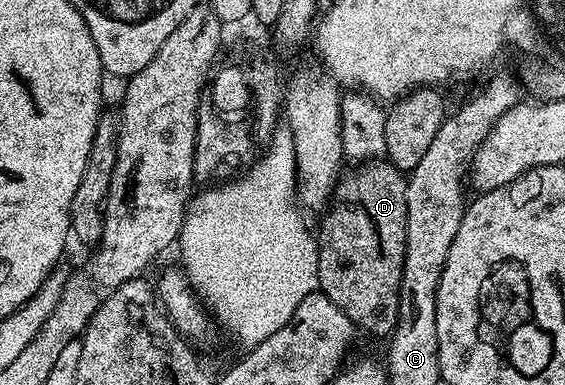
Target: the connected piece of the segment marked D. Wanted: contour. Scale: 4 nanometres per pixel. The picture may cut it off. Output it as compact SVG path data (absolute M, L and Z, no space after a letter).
M366 160L353 171L342 173L337 187L333 190L333 197L327 207L325 219L321 222L321 231L316 231L317 239L317 285L320 293L326 294L340 310L353 322L354 327L366 330L369 334L388 336L397 327L397 313L399 312L399 292L401 291L401 277L403 276L403 260L405 259L405 237L407 236L407 178L402 171L395 169L388 160Z

